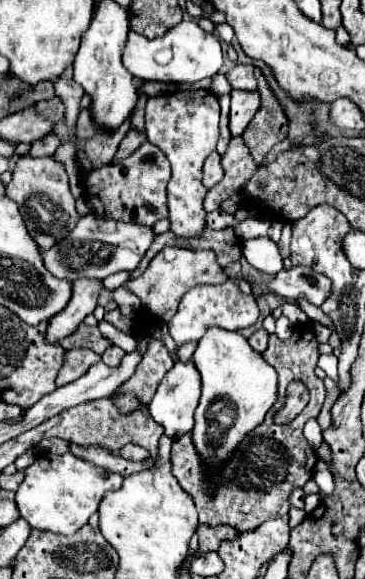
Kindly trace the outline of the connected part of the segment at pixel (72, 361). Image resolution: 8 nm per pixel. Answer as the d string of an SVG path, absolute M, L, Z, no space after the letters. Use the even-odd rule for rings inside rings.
M88 348L66 350L66 354L64 354L64 366L60 368L60 374L56 376L56 386L64 386L64 384L80 378L82 374L86 374L86 370L90 368L90 364L94 364L96 360L98 360L98 354L94 354Z

